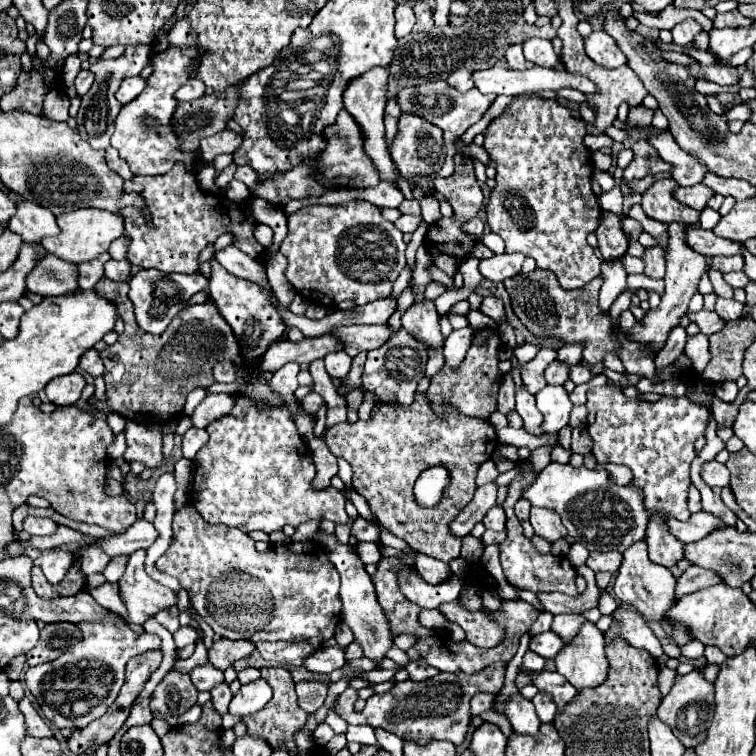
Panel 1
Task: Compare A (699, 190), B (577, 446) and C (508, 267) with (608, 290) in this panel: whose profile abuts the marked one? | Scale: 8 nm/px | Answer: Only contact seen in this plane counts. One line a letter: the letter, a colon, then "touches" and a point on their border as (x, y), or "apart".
A: apart
B: apart
C: apart

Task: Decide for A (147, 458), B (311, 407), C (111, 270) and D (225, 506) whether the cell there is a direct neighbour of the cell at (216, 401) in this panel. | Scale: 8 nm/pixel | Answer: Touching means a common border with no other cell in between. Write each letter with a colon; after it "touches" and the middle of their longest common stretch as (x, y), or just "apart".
A: apart
B: apart
C: apart
D: touches (224, 415)

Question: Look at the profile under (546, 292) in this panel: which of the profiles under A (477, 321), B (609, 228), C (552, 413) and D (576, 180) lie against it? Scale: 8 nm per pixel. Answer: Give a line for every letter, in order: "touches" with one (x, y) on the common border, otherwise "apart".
A: apart
B: apart
C: apart
D: touches (558, 281)

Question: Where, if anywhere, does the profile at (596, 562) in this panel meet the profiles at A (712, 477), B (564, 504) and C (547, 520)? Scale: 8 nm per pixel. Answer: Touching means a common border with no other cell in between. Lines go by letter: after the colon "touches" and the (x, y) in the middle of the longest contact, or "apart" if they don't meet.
A: apart
B: touches (606, 551)
C: apart

